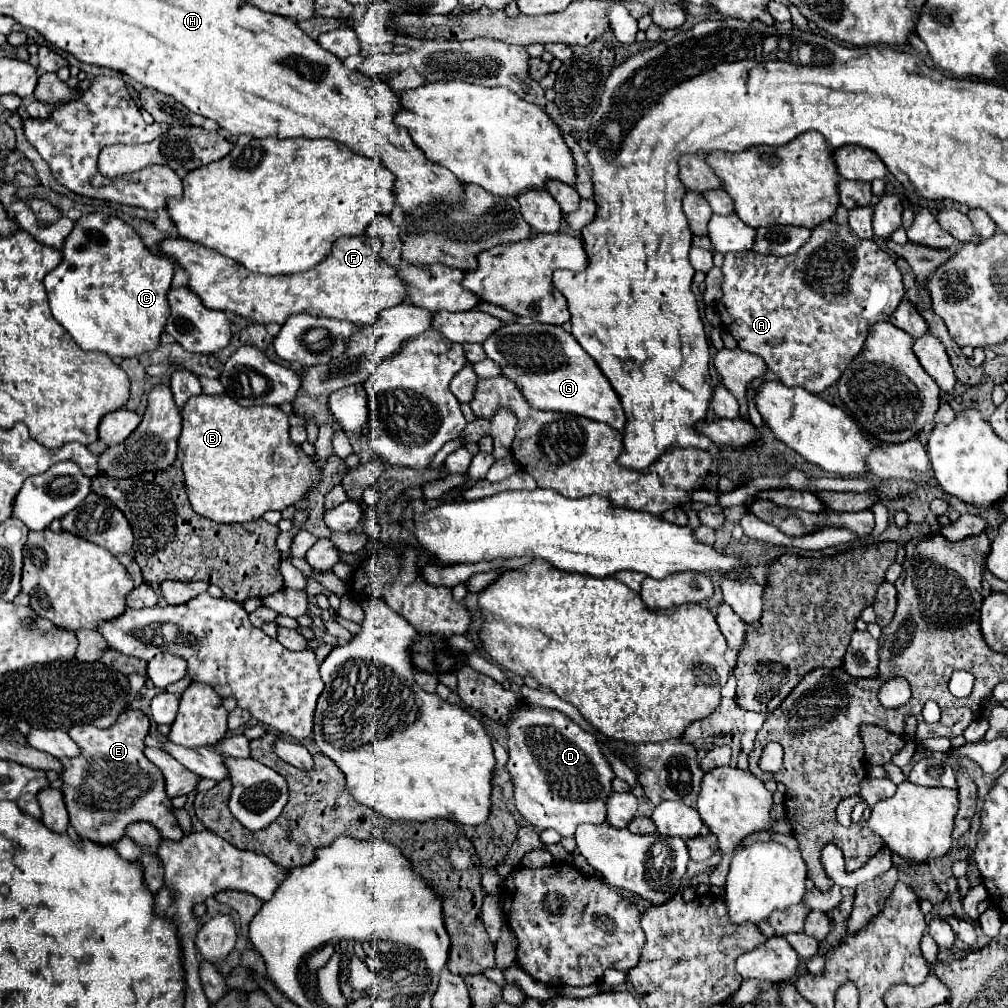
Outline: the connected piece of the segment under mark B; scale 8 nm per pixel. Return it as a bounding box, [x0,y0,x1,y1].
[177,395,319,523]

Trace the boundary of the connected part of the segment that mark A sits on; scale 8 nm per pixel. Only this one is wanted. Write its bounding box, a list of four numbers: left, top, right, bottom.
[719,221,905,395]

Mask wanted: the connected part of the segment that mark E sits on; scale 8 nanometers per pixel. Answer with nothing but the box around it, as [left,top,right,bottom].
[61,709,185,845]

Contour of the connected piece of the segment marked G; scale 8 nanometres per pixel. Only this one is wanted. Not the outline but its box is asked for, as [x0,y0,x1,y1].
[483,323,625,431]

